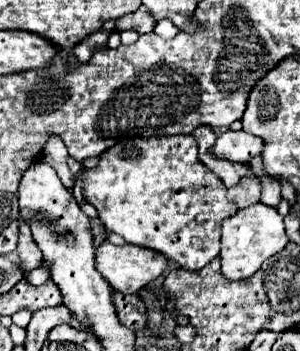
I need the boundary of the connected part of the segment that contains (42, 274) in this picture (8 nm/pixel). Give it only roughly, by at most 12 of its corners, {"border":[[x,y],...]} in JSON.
{"border":[[38,267],[24,277],[30,285],[48,281],[48,269]]}

